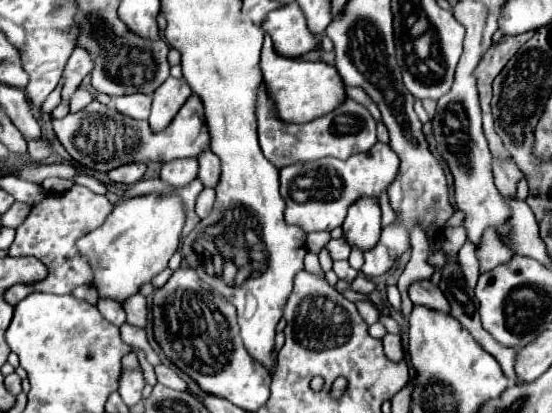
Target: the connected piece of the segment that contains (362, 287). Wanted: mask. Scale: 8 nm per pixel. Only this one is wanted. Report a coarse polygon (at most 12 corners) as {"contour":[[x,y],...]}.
{"contour":[[358,275],[352,289],[368,295],[374,291],[374,283],[368,277]]}

